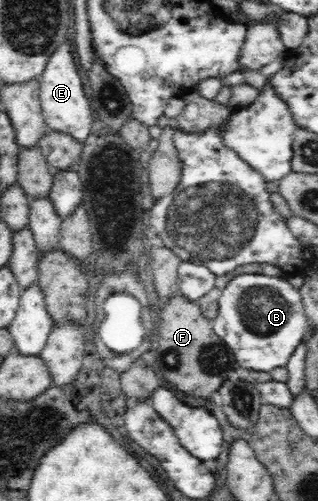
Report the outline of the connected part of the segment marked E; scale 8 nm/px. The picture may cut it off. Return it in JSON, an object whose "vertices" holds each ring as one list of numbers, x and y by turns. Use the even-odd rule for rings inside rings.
{"vertices":[[64,43,50,55,39,82,42,114,50,130,65,131,66,134,73,135,74,138,83,143,90,136,94,120,92,120,92,110,90,110,88,98,84,94,82,80,78,76,74,54,72,54,70,46]]}

